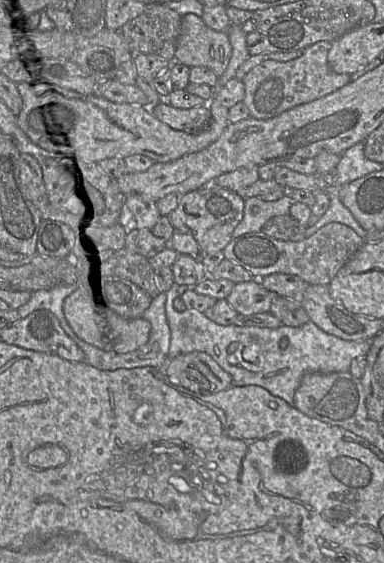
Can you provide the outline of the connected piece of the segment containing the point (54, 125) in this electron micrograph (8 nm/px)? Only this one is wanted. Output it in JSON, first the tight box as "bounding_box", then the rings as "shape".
{"bounding_box":[17,24,250,164],"shape":[[[232,24],[227,31],[232,56],[225,72],[213,87],[213,97],[207,102],[212,115],[208,130],[190,134],[175,130],[159,121],[149,107],[114,103],[92,94],[78,93],[64,88],[45,85],[20,85],[24,111],[17,116],[24,133],[48,152],[75,157],[92,164],[110,158],[124,159],[131,155],[144,155],[156,163],[167,163],[186,154],[200,151],[216,141],[226,129],[229,109],[214,97],[219,88],[234,78],[238,68],[250,56],[242,26]]]}

